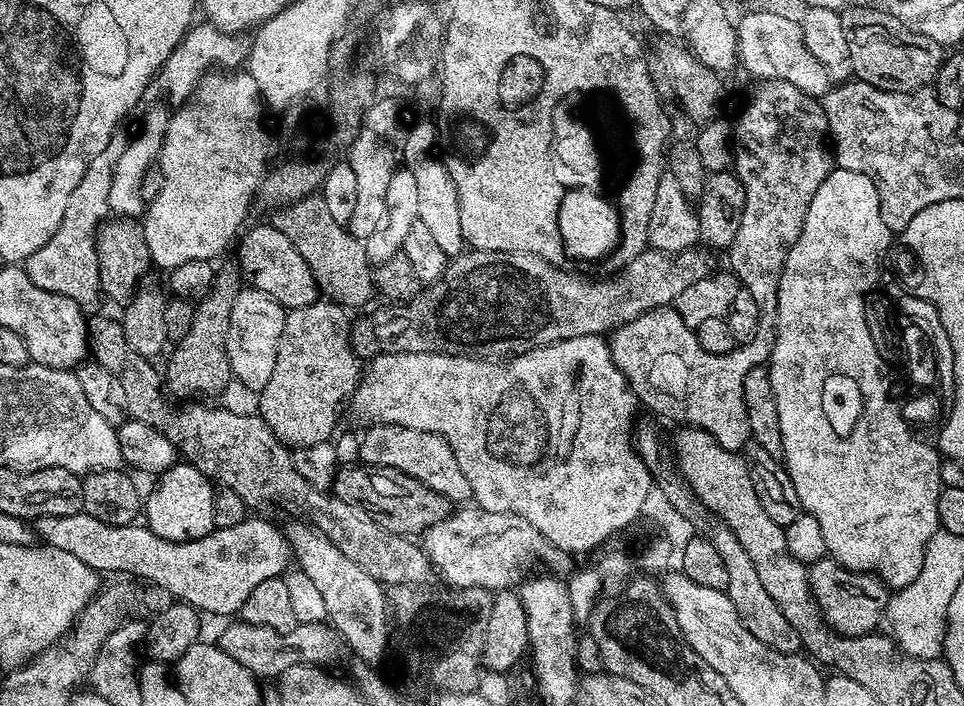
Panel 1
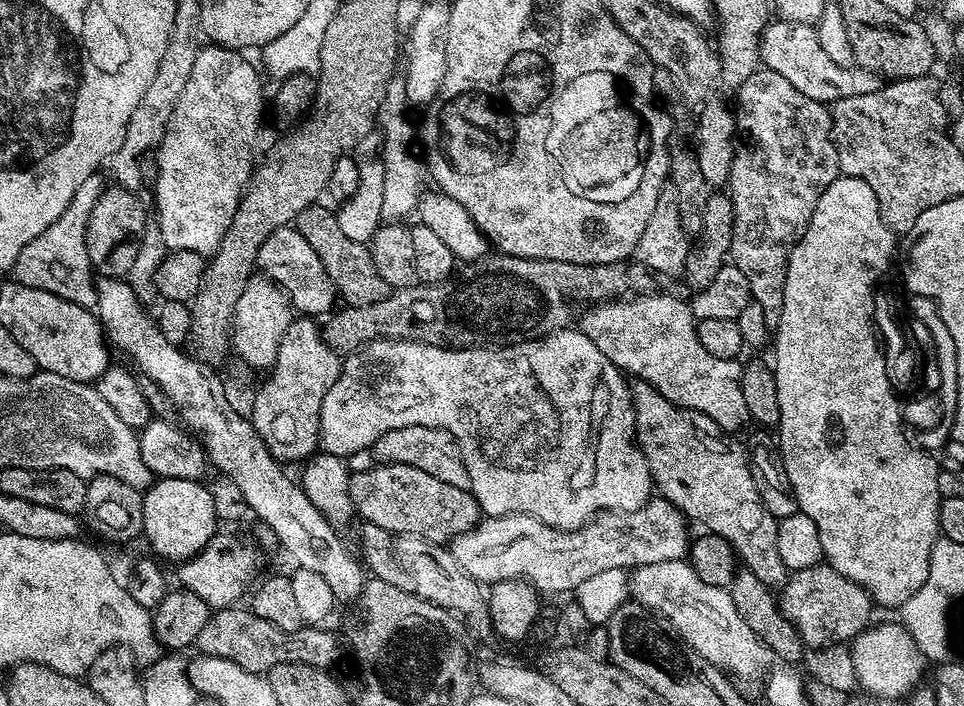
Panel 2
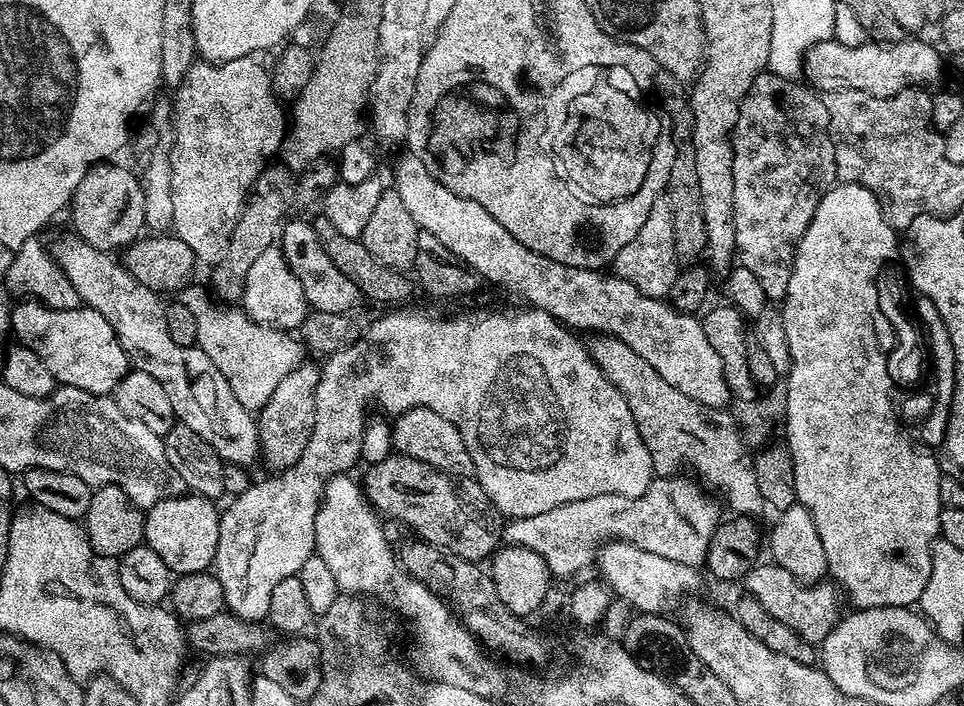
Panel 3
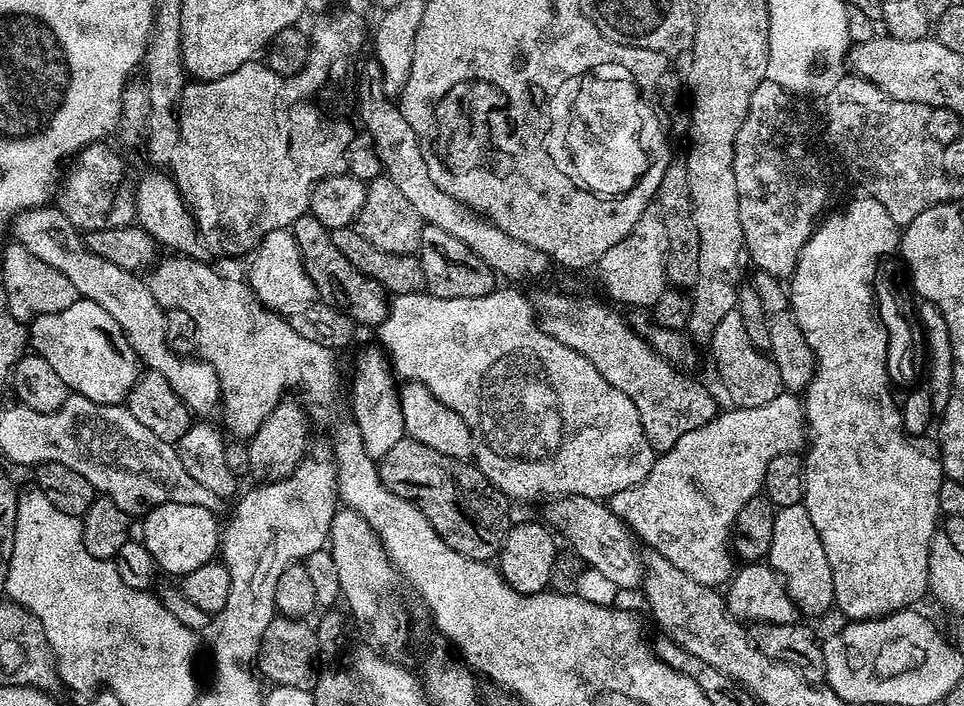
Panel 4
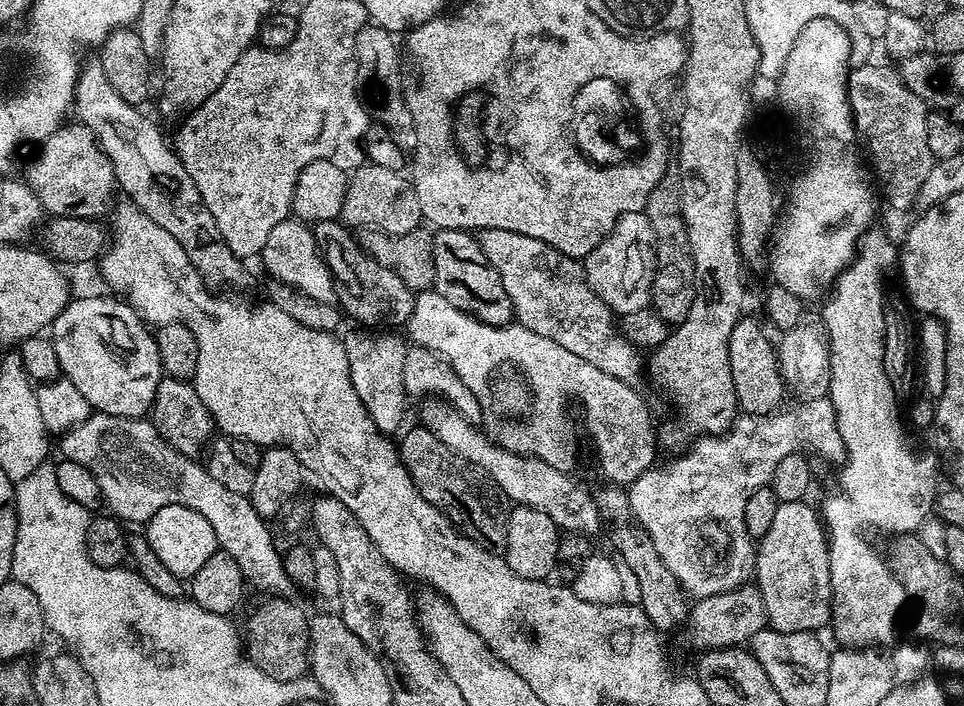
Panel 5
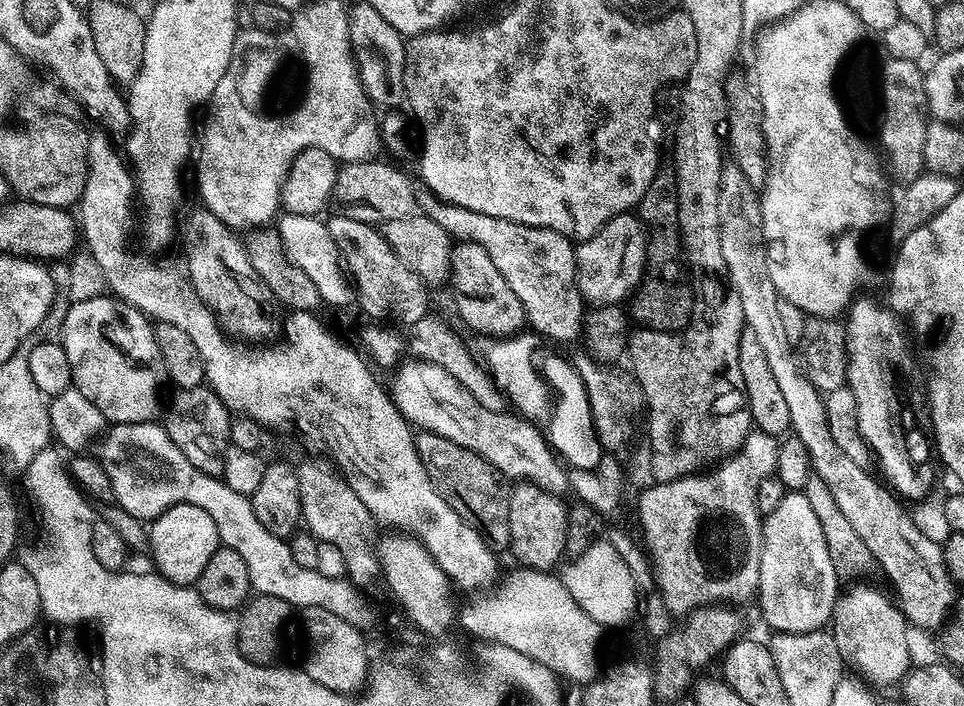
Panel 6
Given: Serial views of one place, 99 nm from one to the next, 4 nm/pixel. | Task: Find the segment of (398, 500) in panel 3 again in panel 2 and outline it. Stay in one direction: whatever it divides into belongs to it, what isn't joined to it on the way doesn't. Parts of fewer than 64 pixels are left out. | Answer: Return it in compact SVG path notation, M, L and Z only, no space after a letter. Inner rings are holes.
M377 463L370 470L351 473L348 486L353 513L361 516L363 523L382 526L382 530L390 530L397 536L417 536L447 545L482 519L480 504L469 489L438 482L426 470L418 470L418 466Z

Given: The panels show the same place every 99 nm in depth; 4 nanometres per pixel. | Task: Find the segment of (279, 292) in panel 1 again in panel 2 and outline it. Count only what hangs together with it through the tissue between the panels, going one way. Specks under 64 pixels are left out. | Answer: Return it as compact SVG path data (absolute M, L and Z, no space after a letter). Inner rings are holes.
M295 226L274 230L274 234L262 242L256 267L259 275L265 280L274 281L288 296L293 309L305 317L324 318L337 307L336 287L330 282L330 274L326 274L326 266L322 266L318 254L314 254L306 238L298 234Z

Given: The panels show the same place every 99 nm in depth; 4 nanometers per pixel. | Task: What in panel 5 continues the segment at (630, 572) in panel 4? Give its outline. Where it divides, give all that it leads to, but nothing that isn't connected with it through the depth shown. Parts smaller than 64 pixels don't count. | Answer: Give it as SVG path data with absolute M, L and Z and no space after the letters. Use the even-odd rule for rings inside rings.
M428 398L421 404L424 404L420 408L420 416L424 419L421 420L423 427L430 429L442 442L446 442L450 450L484 469L490 478L494 478L494 482L498 482L509 501L525 508L542 510L565 533L584 533L592 538L596 531L601 531L602 521L595 495L591 491L587 492L578 481L571 480L573 477L569 473L554 470L554 466L537 460L535 456L522 457L509 448L503 448L443 399Z

